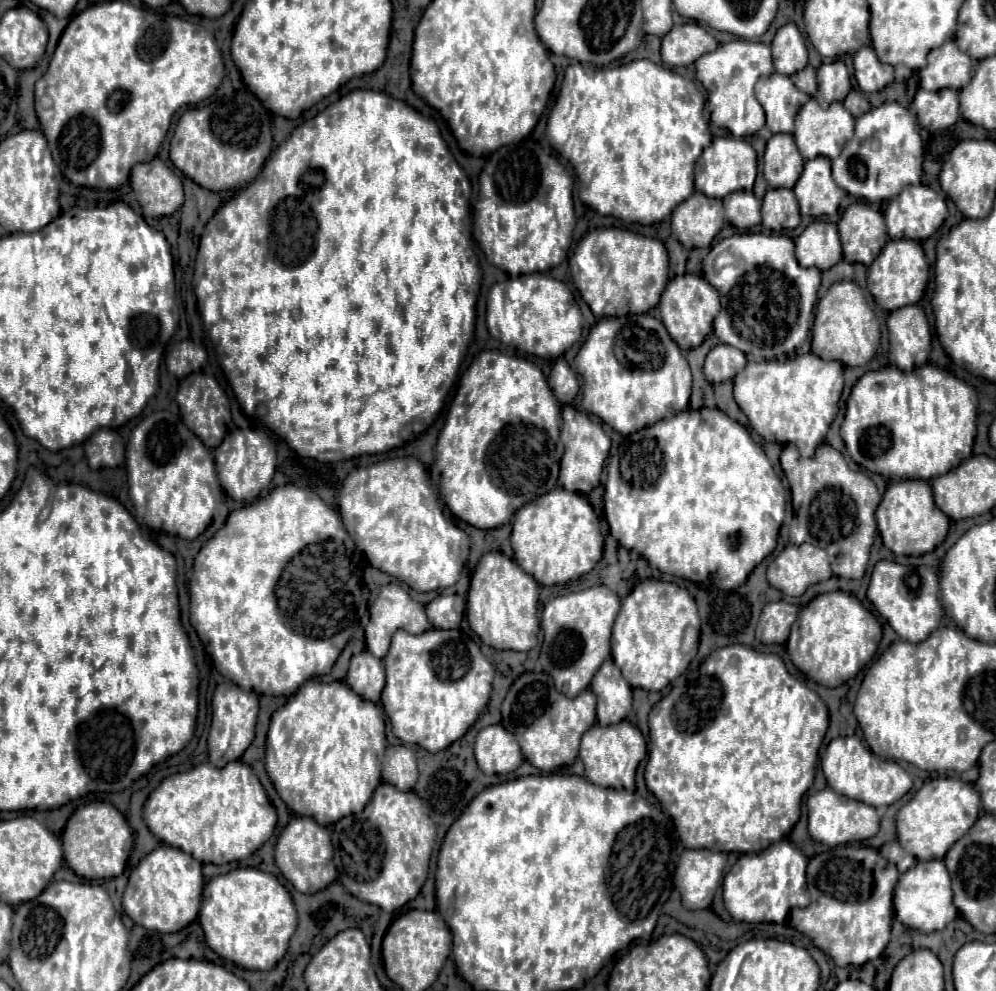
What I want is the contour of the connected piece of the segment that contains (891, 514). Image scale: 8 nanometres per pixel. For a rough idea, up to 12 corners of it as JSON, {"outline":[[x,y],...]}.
{"outline":[[925,480],[893,482],[875,516],[895,554],[927,554],[949,518]]}

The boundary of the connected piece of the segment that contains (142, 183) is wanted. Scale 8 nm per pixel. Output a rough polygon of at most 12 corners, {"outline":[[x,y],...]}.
{"outline":[[161,158],[135,164],[131,188],[143,214],[171,216],[183,182]]}

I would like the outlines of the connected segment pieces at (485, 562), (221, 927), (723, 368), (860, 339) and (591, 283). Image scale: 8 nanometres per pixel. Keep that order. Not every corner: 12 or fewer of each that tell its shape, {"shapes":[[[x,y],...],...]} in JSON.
{"shapes":[[[501,552],[481,556],[467,620],[483,644],[537,644],[539,588]],[[237,868],[203,888],[207,944],[273,970],[297,928],[285,886]],[[717,344],[705,358],[709,384],[733,380],[747,358],[739,348]],[[855,282],[817,304],[811,352],[845,366],[873,358],[879,322]],[[587,232],[569,260],[597,318],[645,314],[669,280],[663,242]]]}

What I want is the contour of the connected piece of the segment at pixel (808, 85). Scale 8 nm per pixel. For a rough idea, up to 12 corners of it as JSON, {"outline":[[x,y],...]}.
{"outline":[[803,68],[791,80],[801,92],[817,92],[815,68]]}

